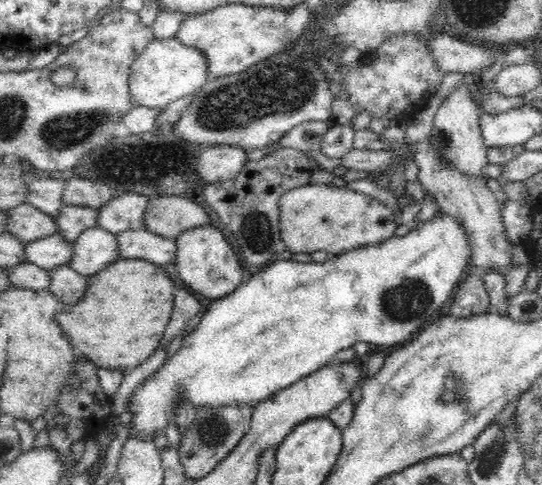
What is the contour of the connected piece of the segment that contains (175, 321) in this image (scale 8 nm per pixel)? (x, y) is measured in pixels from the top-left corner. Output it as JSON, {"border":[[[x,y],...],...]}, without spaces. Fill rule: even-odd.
{"border":[[[187,287],[182,289],[174,288],[173,293],[175,293],[175,305],[173,305],[173,317],[167,325],[167,333],[163,337],[165,347],[186,327],[187,321],[199,313],[201,308],[197,297]]]}

